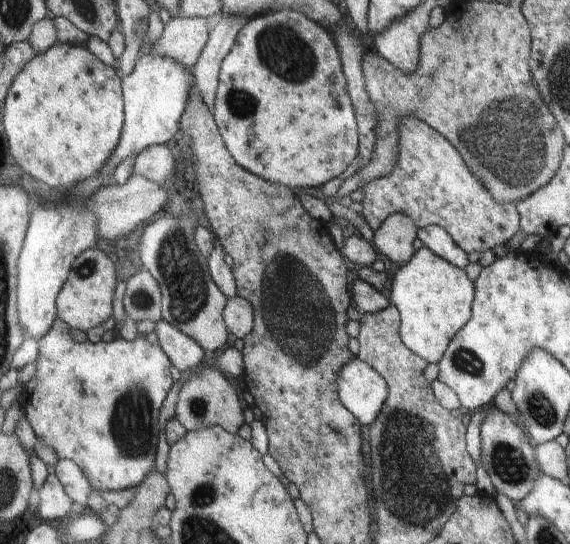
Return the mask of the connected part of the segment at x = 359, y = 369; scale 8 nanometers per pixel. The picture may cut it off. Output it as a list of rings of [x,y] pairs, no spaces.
[[[356,357],[336,374],[340,403],[362,425],[370,425],[379,414],[388,395],[384,379]]]

